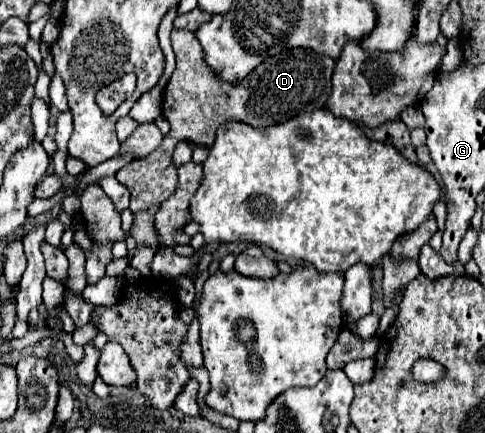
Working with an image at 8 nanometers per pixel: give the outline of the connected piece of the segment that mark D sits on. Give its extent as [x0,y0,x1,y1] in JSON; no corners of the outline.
[163,30,335,148]

